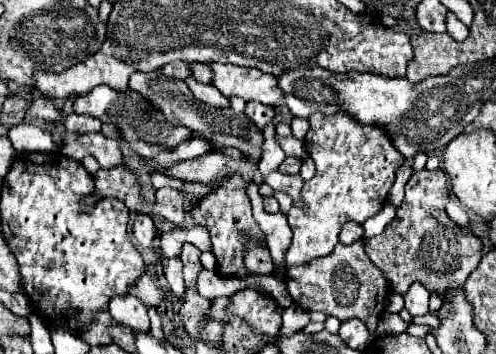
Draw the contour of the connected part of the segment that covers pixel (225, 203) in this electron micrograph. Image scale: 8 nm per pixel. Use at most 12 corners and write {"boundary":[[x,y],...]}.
{"boundary":[[241,174],[191,206],[195,226],[209,230],[217,270],[251,276],[245,240],[265,236],[251,216]]}

